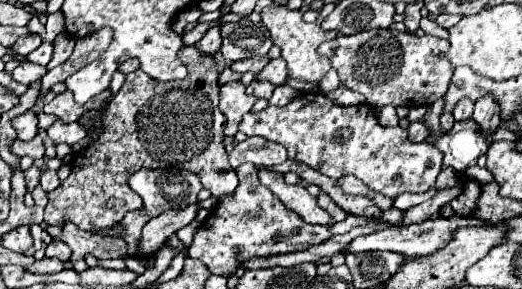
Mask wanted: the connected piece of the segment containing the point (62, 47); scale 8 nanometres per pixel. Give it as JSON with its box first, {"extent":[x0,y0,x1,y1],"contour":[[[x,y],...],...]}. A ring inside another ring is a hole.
{"extent":[46,33,76,69],"contour":[[[60,33],[56,37],[56,41],[54,41],[54,55],[52,55],[52,59],[50,59],[50,63],[46,67],[48,69],[54,69],[56,65],[64,63],[68,59],[68,55],[72,55],[74,43],[76,43],[74,37],[66,37],[66,33]]]}

